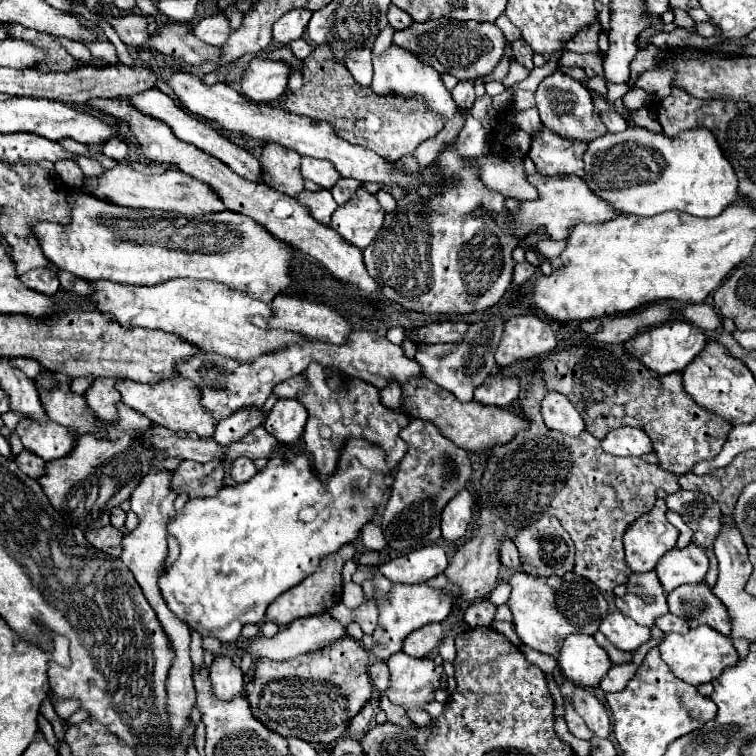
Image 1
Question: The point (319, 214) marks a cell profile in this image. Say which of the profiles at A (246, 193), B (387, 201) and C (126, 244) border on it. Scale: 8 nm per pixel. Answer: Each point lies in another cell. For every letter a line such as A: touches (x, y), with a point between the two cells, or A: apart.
A: touches (310, 213)
B: apart
C: apart

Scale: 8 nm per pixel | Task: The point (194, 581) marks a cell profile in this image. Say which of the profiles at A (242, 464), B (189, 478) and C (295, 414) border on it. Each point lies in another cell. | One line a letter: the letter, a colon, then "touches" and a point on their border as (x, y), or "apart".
A: touches (248, 479)
B: touches (200, 497)
C: touches (286, 444)

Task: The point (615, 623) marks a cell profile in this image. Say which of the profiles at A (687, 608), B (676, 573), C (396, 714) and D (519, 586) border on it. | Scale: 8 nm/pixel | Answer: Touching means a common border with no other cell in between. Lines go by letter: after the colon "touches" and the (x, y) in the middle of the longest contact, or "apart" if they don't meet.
A: apart
B: apart
C: apart
D: touches (603, 618)

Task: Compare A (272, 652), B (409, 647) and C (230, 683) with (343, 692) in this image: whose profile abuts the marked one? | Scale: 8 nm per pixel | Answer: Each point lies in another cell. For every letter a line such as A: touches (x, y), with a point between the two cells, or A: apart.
A: touches (300, 653)
B: apart
C: touches (244, 686)

